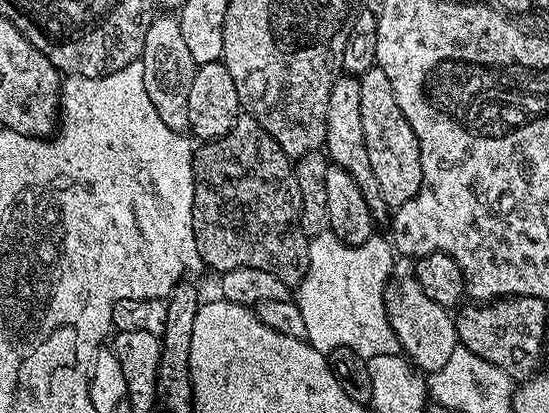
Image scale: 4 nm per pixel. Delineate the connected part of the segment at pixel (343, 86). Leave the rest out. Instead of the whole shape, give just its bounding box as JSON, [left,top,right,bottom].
[325,77,389,224]

